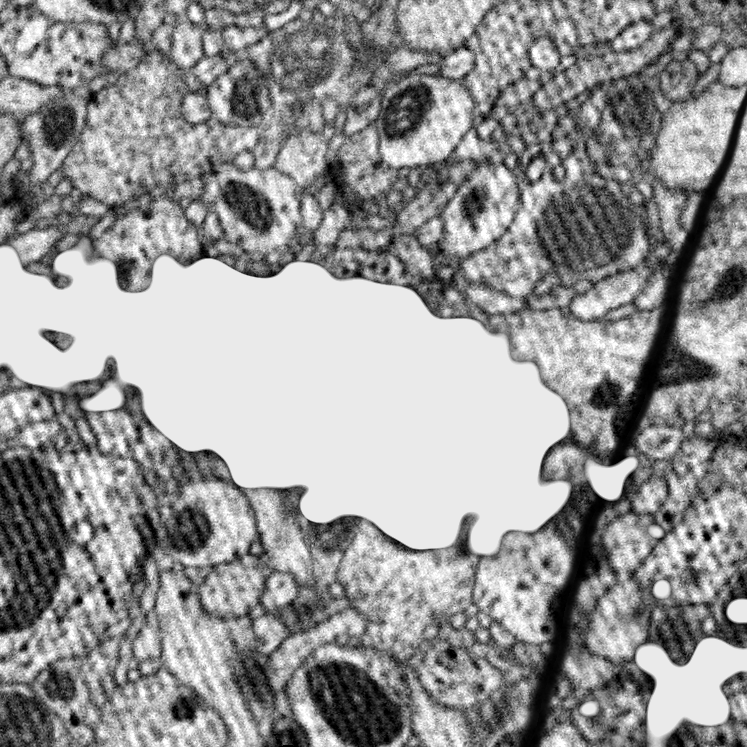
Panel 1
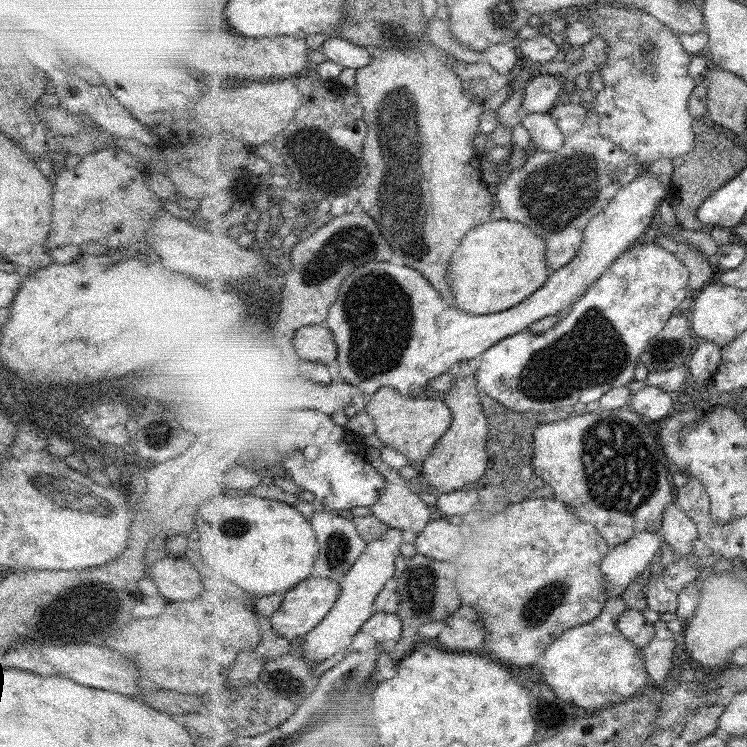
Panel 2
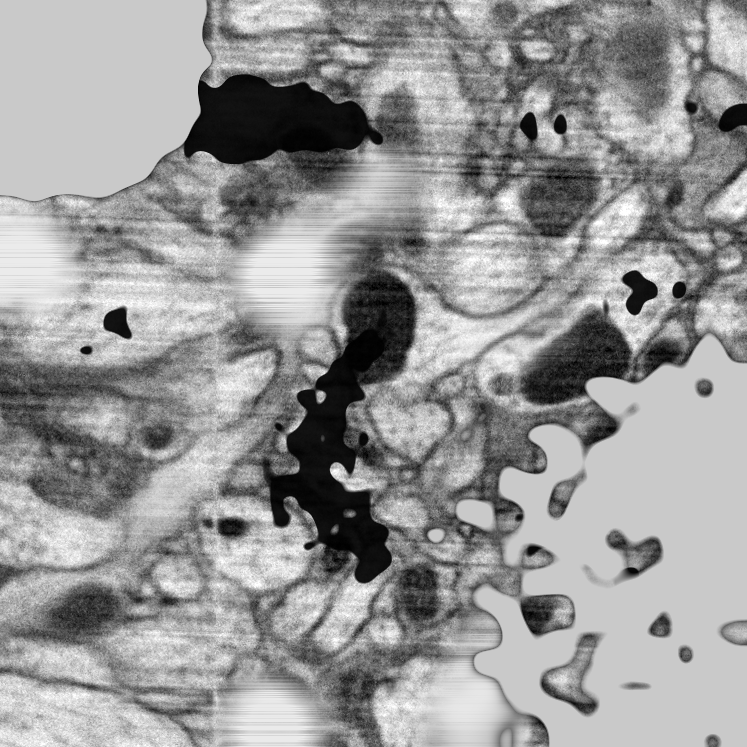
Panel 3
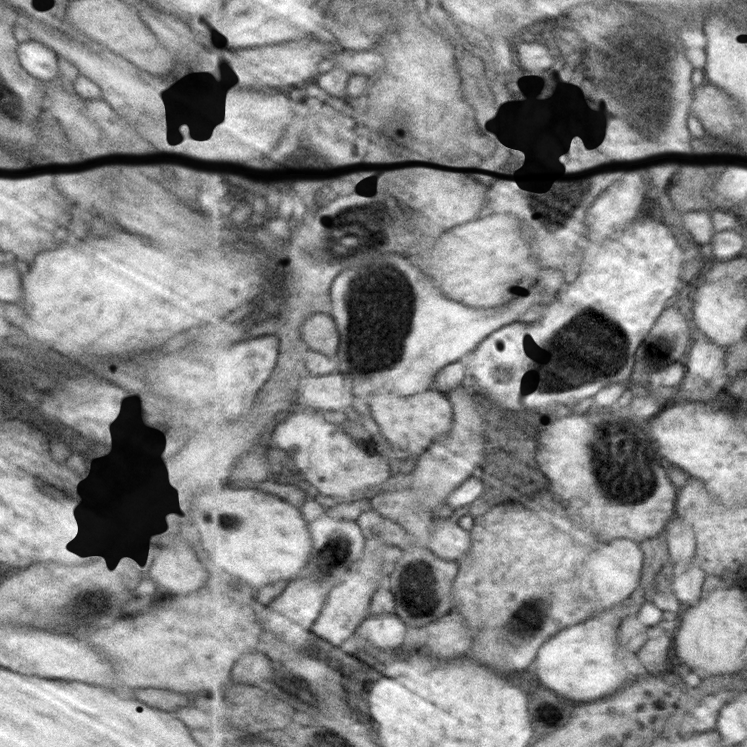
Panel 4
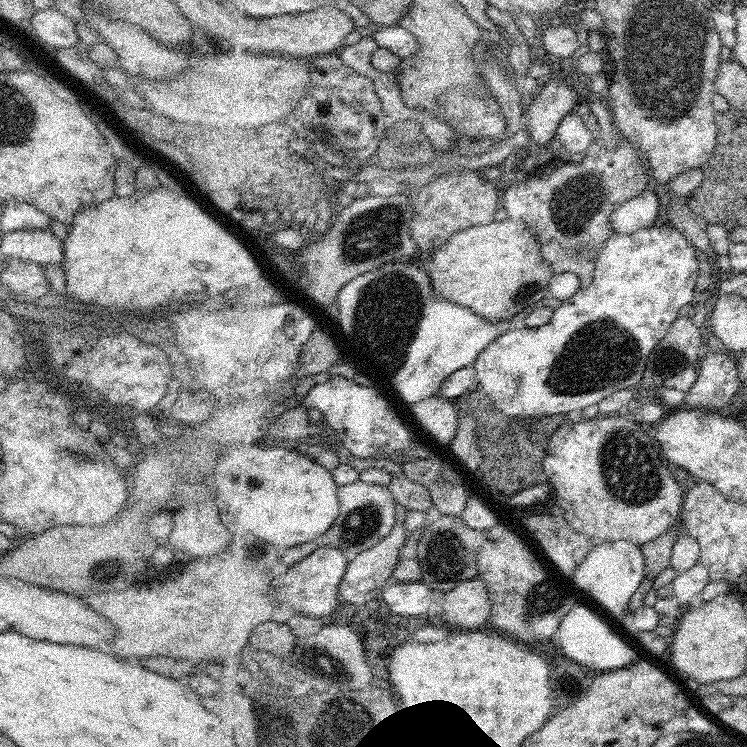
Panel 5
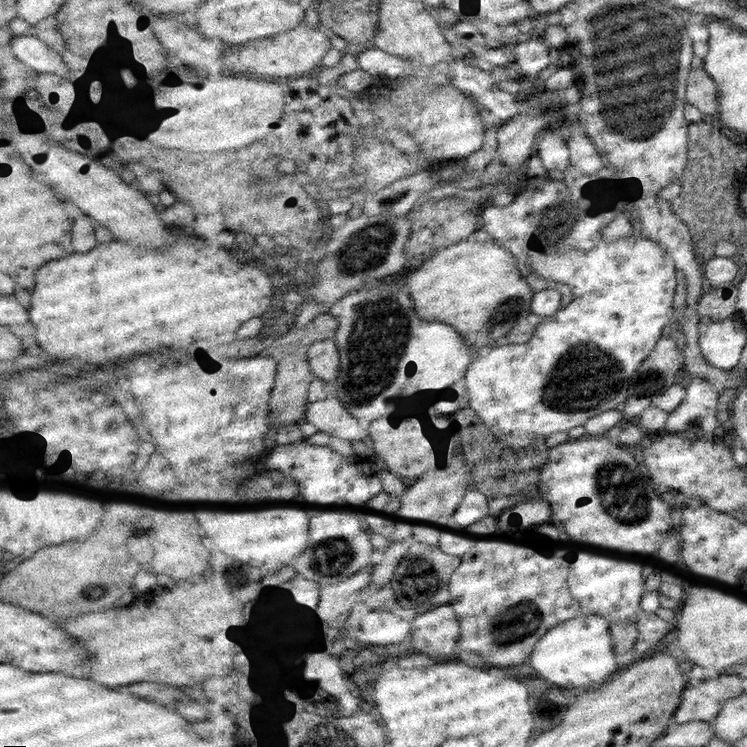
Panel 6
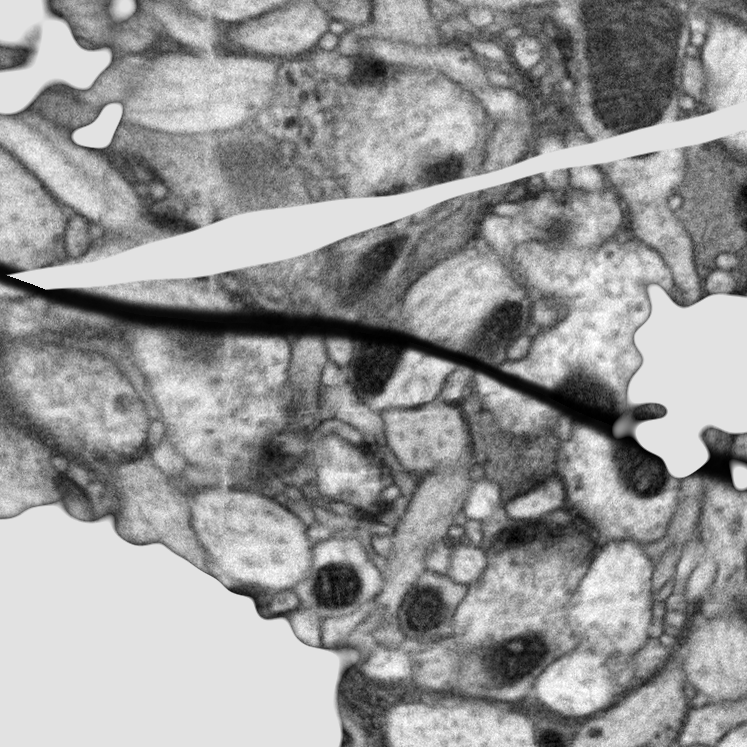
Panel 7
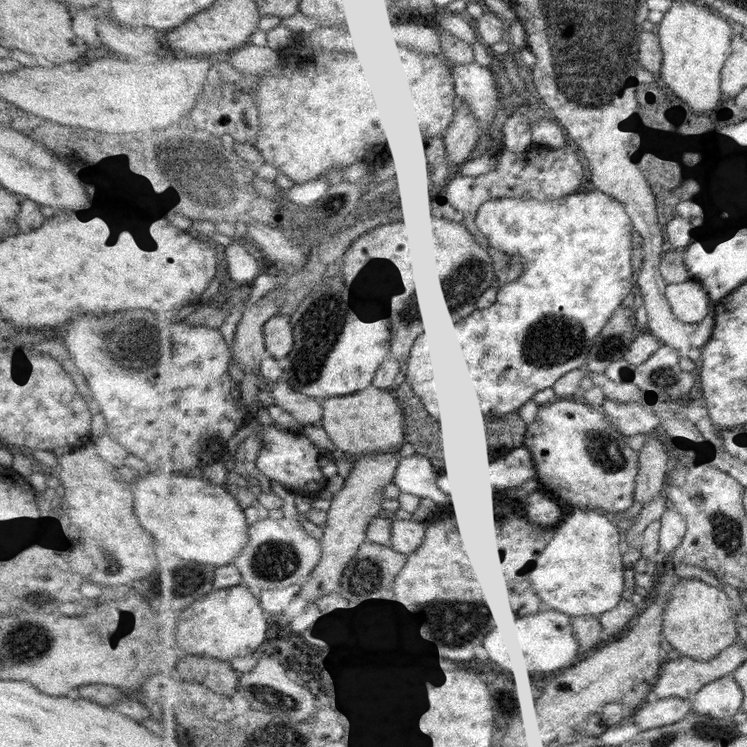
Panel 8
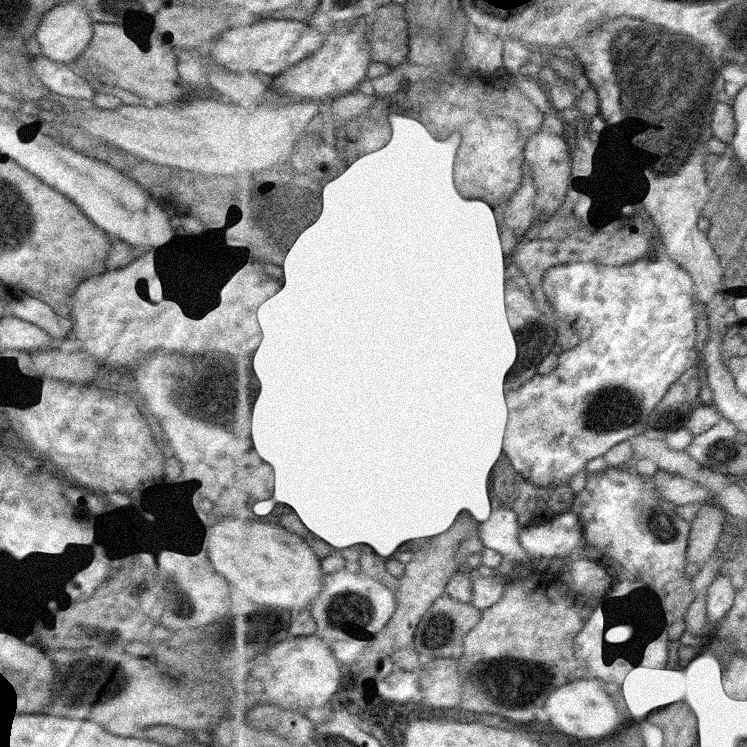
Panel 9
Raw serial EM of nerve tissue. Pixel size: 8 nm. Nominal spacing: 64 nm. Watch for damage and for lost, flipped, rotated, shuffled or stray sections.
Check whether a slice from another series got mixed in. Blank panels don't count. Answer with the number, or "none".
1

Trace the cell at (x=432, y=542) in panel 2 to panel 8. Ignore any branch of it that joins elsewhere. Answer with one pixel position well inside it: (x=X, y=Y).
(x=409, y=535)

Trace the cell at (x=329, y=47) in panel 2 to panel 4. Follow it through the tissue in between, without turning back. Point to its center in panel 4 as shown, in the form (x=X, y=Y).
(x=368, y=64)

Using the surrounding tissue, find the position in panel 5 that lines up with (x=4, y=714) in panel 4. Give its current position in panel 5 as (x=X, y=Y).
(x=14, y=676)

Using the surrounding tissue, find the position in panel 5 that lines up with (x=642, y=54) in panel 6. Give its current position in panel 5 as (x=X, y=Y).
(x=671, y=43)

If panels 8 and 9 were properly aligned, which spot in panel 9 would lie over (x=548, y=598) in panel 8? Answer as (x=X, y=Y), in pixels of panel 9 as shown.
(x=597, y=664)

